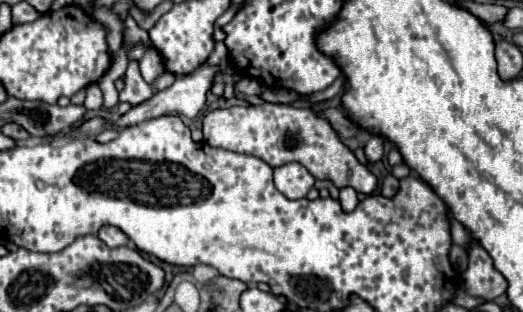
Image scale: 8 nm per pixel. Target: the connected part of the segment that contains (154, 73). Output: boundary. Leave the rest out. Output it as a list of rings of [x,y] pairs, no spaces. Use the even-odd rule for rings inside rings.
[[[148,48],[148,52],[140,58],[140,72],[148,84],[154,84],[156,78],[166,72],[160,52],[156,52],[154,48]]]

